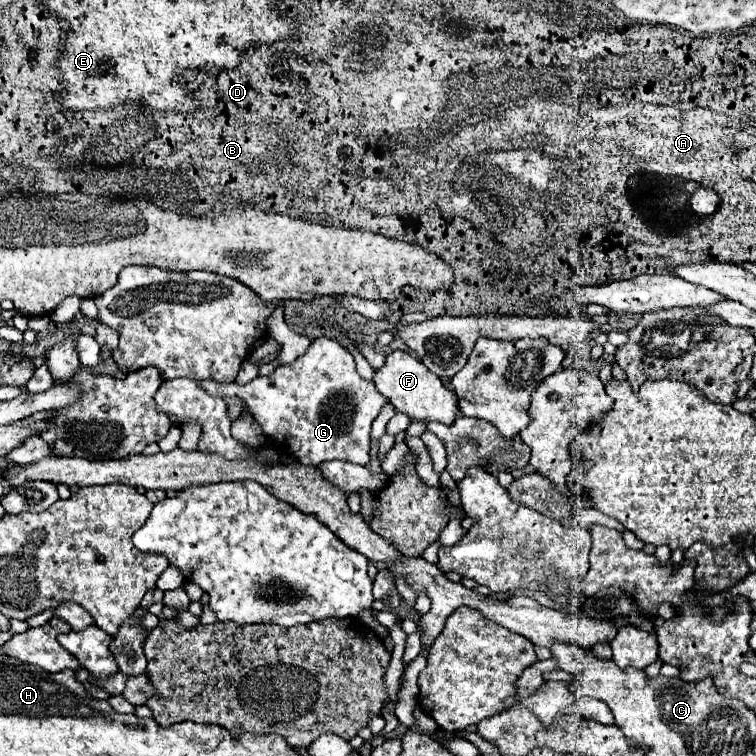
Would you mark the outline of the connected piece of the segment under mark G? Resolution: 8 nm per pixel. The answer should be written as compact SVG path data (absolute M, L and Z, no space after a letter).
M326 336L316 338L296 362L282 364L272 374L258 376L248 384L220 384L216 380L200 380L198 384L218 398L242 398L264 434L296 454L296 460L304 466L318 466L326 460L348 460L366 466L370 426L388 404L388 400L376 390L374 382L364 380L356 372L352 354Z

